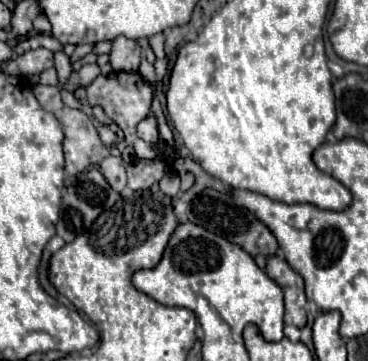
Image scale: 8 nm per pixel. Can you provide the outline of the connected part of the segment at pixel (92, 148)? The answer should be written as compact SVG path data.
M38 84L38 86L34 86L34 96L36 96L38 102L40 102L48 112L52 112L52 114L60 120L60 124L64 126L64 136L66 136L66 138L64 138L64 158L66 158L66 174L68 174L68 176L76 176L76 174L84 172L86 168L100 164L100 162L110 154L108 148L102 144L98 132L96 132L94 120L92 120L90 116L86 116L84 112L66 106L66 104L62 102L60 90L58 90L56 86L42 86L42 84Z

